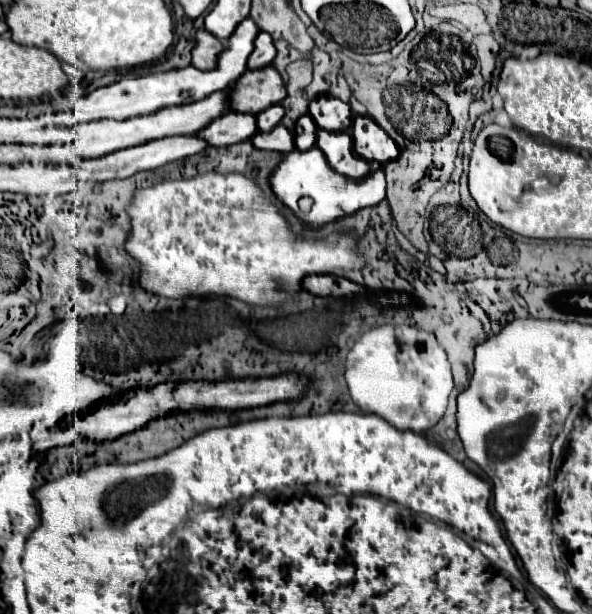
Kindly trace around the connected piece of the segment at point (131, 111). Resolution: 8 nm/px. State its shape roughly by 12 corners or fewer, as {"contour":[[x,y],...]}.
{"contour":[[258,28],[228,38],[212,72],[194,66],[120,80],[72,102],[80,122],[124,120],[228,90]]}

